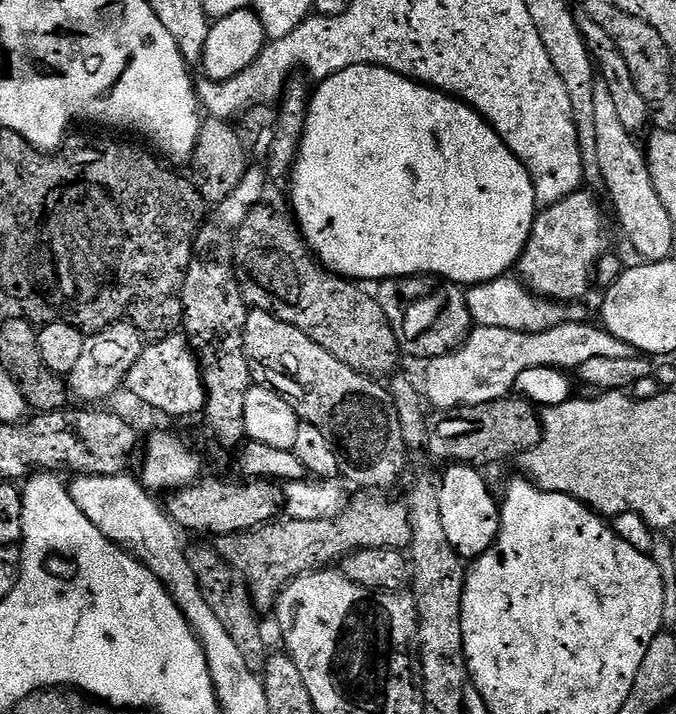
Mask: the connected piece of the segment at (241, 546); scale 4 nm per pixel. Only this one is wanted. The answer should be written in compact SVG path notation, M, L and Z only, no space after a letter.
M360 490L357 496L347 501L344 511L330 520L314 520L302 522L291 518L277 518L271 524L263 524L261 528L253 528L251 532L235 532L229 536L219 537L218 551L236 573L244 577L248 592L255 603L257 613L271 613L276 606L276 600L282 594L284 587L300 576L309 572L327 569L335 562L343 561L345 556L360 548L399 548L407 549L412 542L412 519L408 516L407 503L391 504L385 493L380 490Z

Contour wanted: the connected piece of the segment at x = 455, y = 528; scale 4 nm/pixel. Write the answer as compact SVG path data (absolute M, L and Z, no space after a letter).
M449 464L443 469L444 477L439 477L438 506L442 510L442 527L446 542L454 546L460 559L471 562L486 554L494 546L500 533L500 504L492 497L488 484L479 467L466 464Z

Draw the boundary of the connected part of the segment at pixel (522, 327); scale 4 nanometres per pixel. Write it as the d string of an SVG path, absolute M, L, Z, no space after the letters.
M505 274L485 284L474 284L467 289L470 314L475 325L481 328L501 328L519 332L545 332L559 324L584 322L589 319L588 312L580 302L564 303L549 300L547 296L537 296L527 284L515 275Z

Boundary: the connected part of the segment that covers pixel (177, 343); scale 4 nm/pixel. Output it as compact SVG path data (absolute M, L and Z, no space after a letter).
M169 334L149 343L129 370L126 388L148 408L157 408L168 416L197 416L204 410L204 379L196 353L180 334Z

